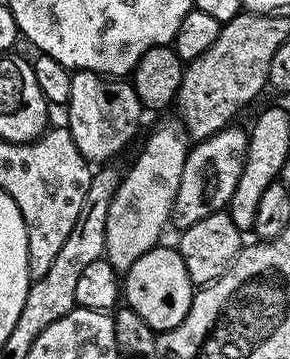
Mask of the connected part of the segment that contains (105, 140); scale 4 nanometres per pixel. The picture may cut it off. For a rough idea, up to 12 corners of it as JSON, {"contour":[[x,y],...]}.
{"contour":[[74,71],[67,127],[101,166],[133,140],[143,109],[132,83]]}

